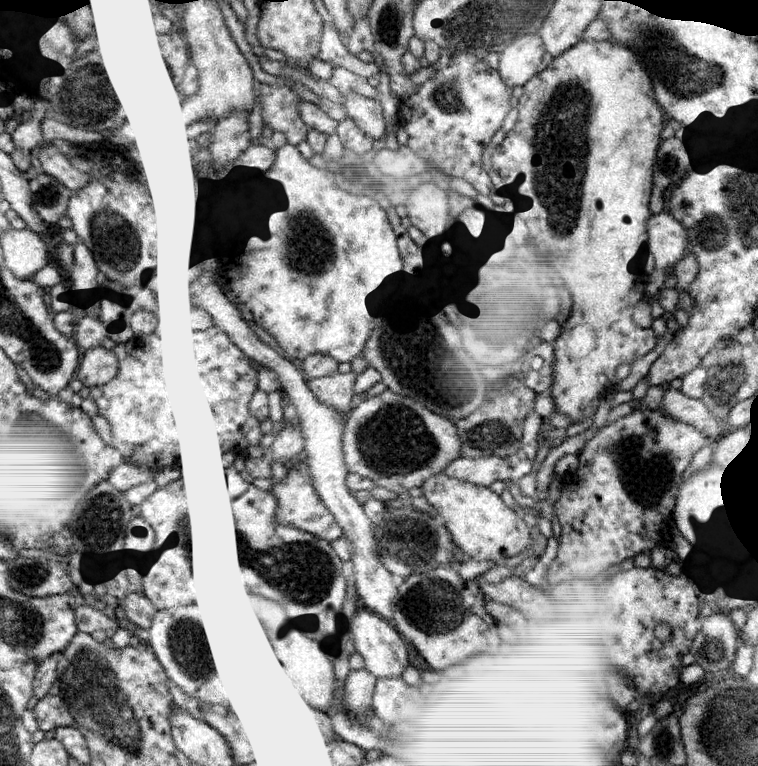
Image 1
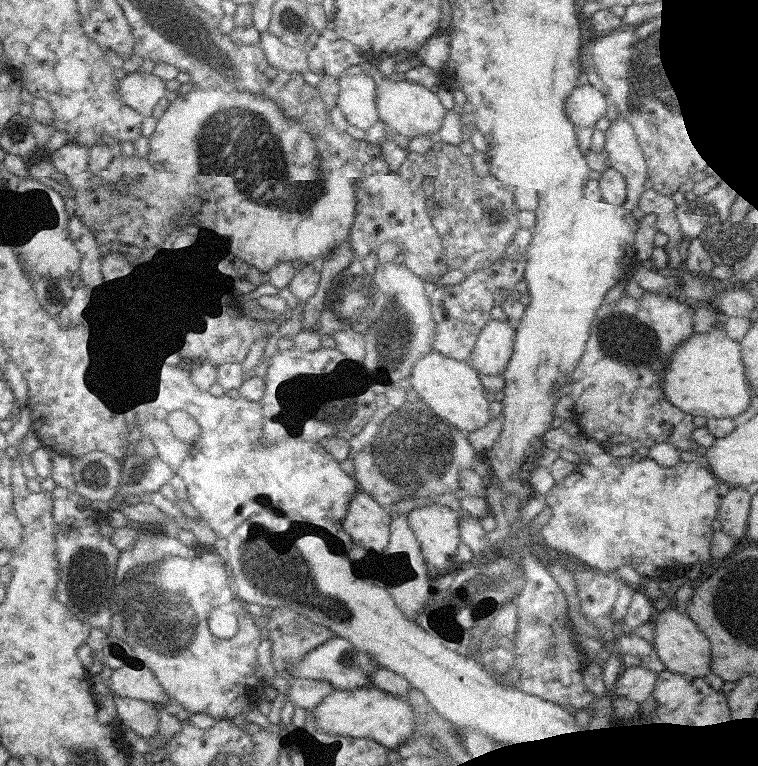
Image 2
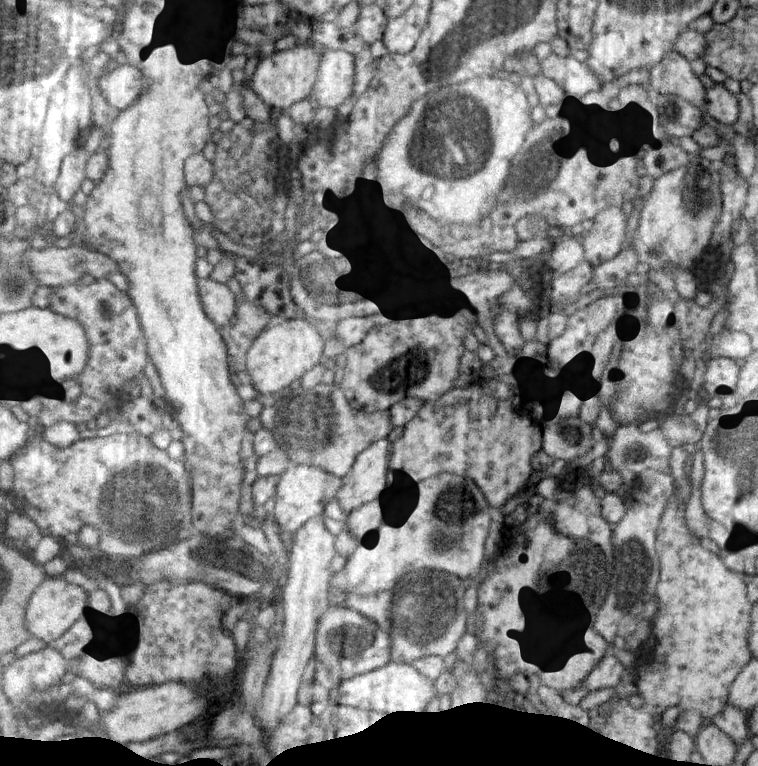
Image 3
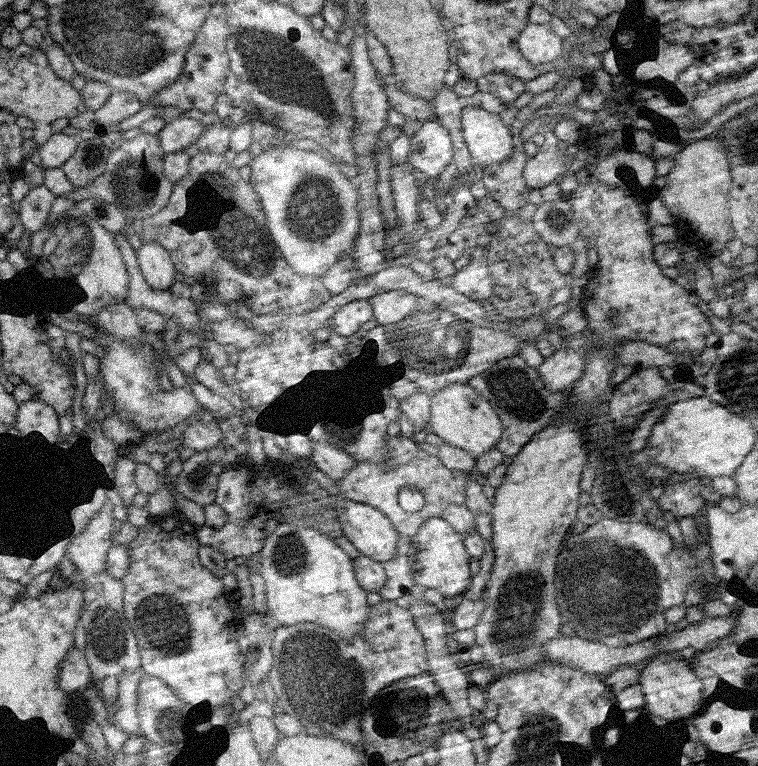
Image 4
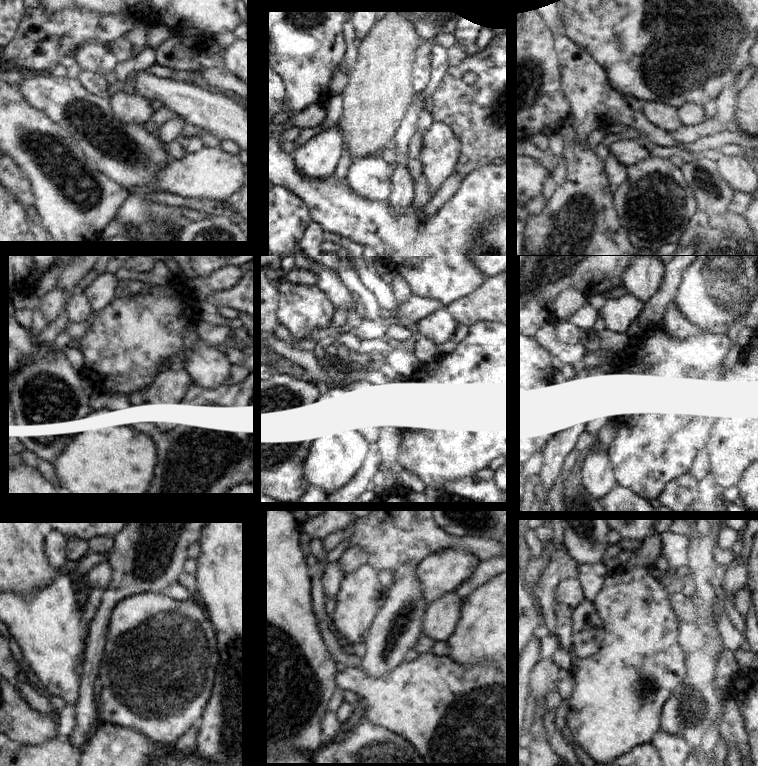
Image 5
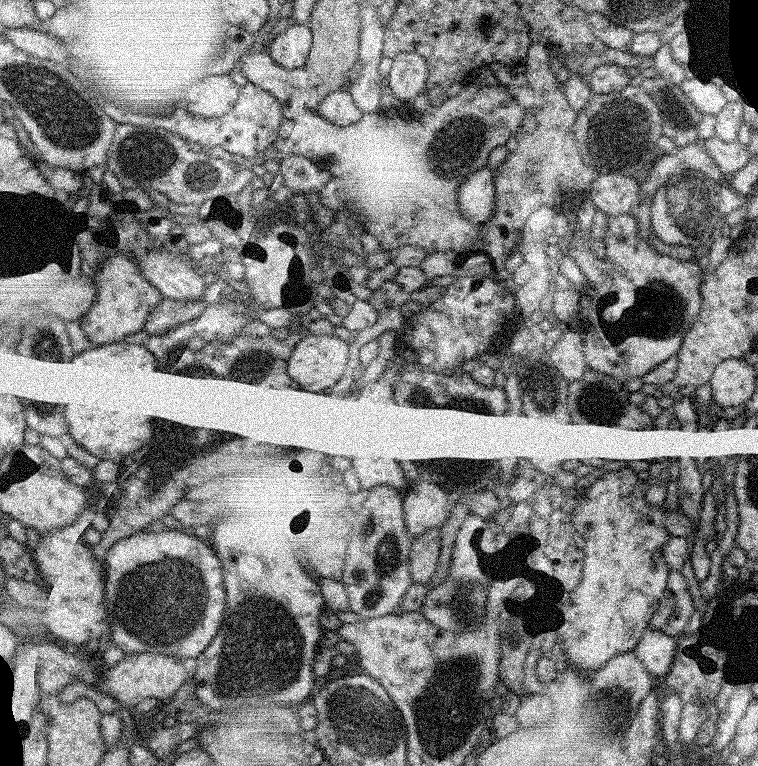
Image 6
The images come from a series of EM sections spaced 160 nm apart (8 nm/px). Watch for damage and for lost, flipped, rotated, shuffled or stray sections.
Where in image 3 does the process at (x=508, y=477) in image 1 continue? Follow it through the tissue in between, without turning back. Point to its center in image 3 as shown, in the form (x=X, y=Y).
(x=219, y=304)

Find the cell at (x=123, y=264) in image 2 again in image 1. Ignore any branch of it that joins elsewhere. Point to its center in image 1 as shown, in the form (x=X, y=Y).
(x=99, y=365)

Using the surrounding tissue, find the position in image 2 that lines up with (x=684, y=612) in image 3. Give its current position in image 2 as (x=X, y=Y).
(x=41, y=639)

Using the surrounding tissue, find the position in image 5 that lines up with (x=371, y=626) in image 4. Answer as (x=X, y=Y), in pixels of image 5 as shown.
(x=428, y=680)

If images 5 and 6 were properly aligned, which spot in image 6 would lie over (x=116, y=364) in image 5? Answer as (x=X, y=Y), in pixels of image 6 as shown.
(x=107, y=299)

